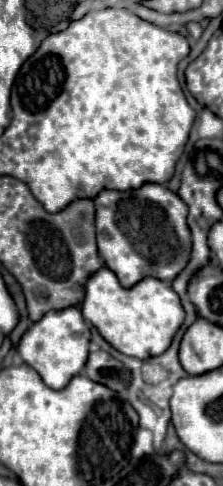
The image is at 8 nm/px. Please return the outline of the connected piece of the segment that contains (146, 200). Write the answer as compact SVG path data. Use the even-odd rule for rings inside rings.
M145 184L139 190L103 190L95 200L97 246L105 266L115 272L123 288L153 276L173 282L191 256L187 204L163 184Z

